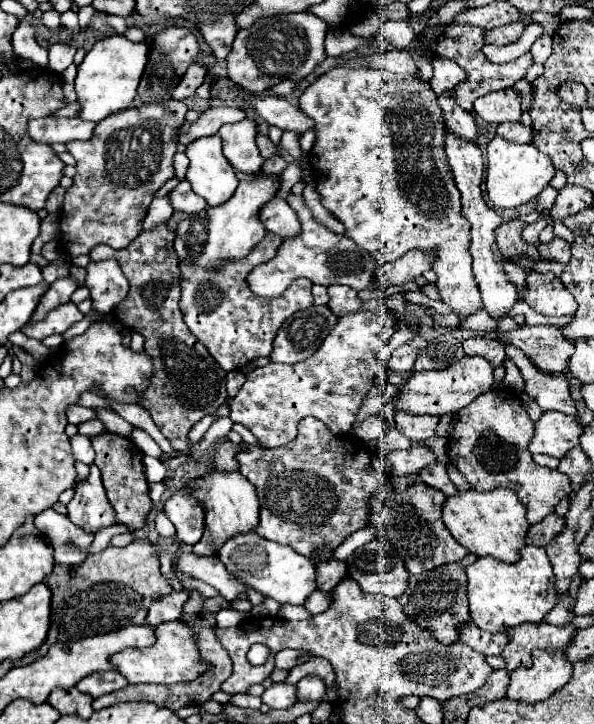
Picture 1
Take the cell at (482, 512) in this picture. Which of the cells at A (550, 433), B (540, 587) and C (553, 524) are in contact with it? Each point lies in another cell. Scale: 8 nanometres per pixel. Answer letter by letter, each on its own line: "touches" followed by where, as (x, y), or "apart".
A: apart
B: touches (503, 560)
C: touches (526, 533)

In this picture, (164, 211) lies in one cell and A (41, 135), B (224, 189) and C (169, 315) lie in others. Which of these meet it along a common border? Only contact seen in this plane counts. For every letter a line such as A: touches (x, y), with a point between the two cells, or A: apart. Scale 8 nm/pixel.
A: apart
B: apart
C: touches (154, 227)

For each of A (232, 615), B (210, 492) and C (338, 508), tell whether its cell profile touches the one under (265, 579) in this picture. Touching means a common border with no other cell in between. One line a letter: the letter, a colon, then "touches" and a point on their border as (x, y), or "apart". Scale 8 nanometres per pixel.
A: apart
B: touches (229, 538)
C: touches (280, 544)

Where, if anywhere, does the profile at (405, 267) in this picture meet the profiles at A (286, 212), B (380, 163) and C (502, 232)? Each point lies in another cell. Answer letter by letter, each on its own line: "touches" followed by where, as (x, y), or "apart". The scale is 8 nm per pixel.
A: apart
B: touches (404, 254)
C: apart

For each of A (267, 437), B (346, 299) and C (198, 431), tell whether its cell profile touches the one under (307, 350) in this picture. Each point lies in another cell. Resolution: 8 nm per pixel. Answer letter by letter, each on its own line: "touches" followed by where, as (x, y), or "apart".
A: touches (312, 353)
B: touches (332, 311)
C: apart

